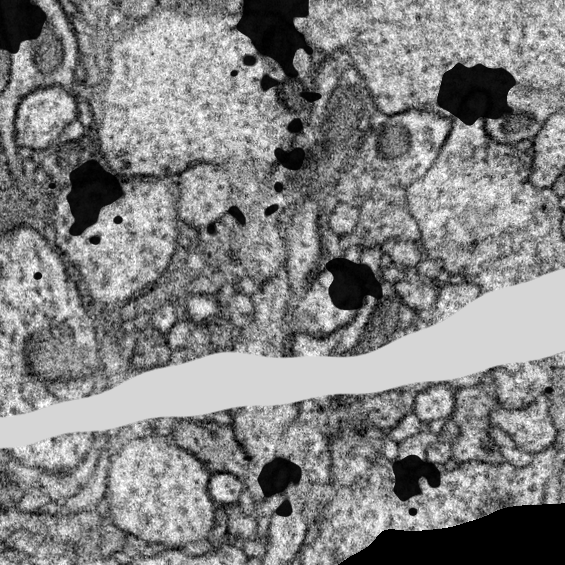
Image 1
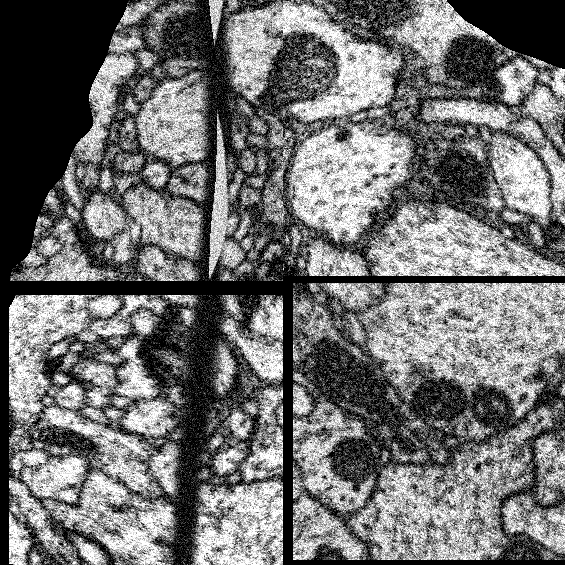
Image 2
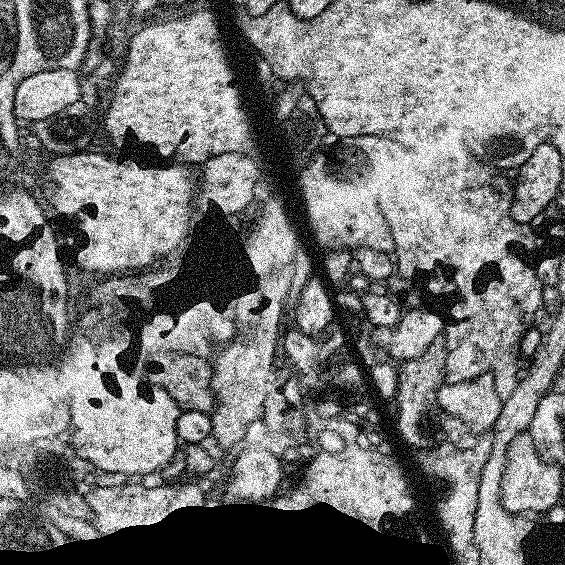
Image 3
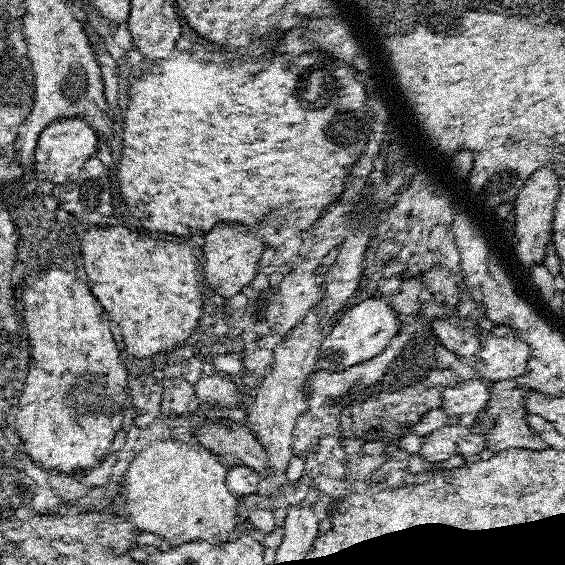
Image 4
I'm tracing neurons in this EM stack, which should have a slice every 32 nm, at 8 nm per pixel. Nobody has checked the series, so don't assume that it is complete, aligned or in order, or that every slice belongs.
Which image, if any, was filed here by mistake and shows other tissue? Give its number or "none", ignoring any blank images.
none

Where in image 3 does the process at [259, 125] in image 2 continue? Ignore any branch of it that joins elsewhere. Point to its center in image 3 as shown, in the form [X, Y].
[83, 350]

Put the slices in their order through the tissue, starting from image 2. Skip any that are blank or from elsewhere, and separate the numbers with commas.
2, 3, 1, 4

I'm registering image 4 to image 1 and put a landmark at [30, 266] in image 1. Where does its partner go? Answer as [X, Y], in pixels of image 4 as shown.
[66, 307]

